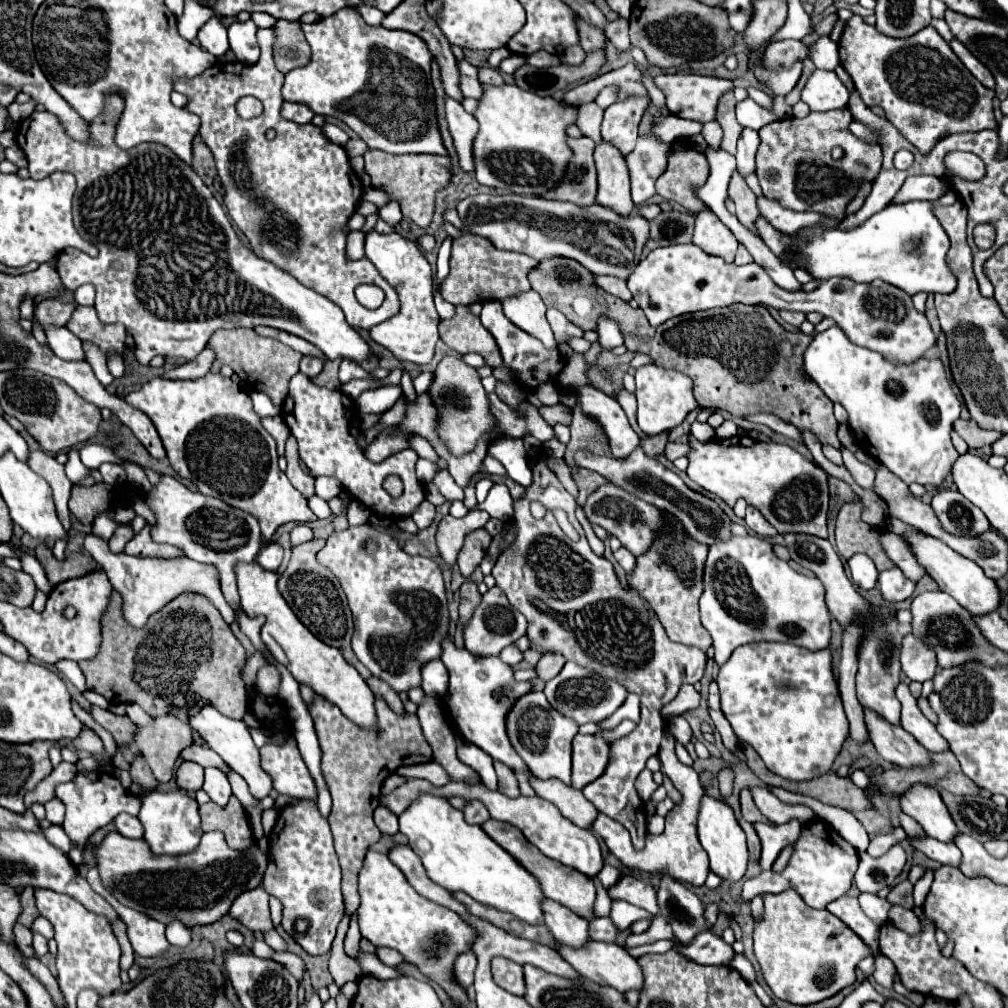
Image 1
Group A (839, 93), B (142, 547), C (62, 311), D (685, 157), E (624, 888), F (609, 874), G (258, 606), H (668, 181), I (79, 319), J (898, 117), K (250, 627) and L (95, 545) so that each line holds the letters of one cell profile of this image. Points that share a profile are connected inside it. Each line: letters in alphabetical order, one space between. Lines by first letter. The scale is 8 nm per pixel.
A
B
C
D H
E
F
G
I
J
K
L

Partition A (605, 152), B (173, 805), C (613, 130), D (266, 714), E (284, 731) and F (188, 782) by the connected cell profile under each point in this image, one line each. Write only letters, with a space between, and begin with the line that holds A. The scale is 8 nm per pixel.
A
B
C
D E
F

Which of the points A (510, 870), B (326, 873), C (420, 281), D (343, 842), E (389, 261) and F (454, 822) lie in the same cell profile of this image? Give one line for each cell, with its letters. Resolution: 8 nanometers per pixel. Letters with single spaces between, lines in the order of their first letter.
A F
B
C E
D

